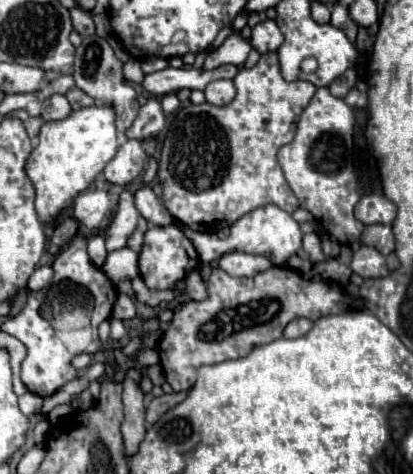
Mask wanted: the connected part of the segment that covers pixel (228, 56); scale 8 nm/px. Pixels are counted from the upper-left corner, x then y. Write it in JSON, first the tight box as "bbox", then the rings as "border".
{"bbox":[204,33,250,69],"border":[[[232,33],[218,49],[214,49],[206,61],[204,61],[204,69],[216,69],[224,63],[232,63],[232,65],[238,65],[242,67],[248,53],[250,53],[250,43],[246,39],[240,37],[240,33]]]}

